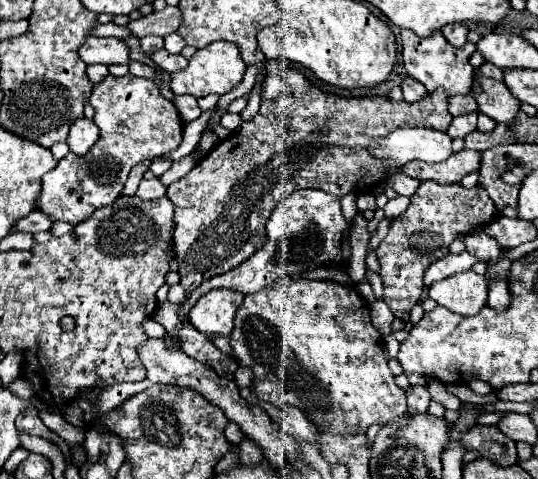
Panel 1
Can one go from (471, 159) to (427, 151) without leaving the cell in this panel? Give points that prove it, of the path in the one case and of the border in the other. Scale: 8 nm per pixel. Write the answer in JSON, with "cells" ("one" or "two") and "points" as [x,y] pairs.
{"cells":"two","points":[[400,167],[415,160],[429,164],[443,162],[454,152]]}

